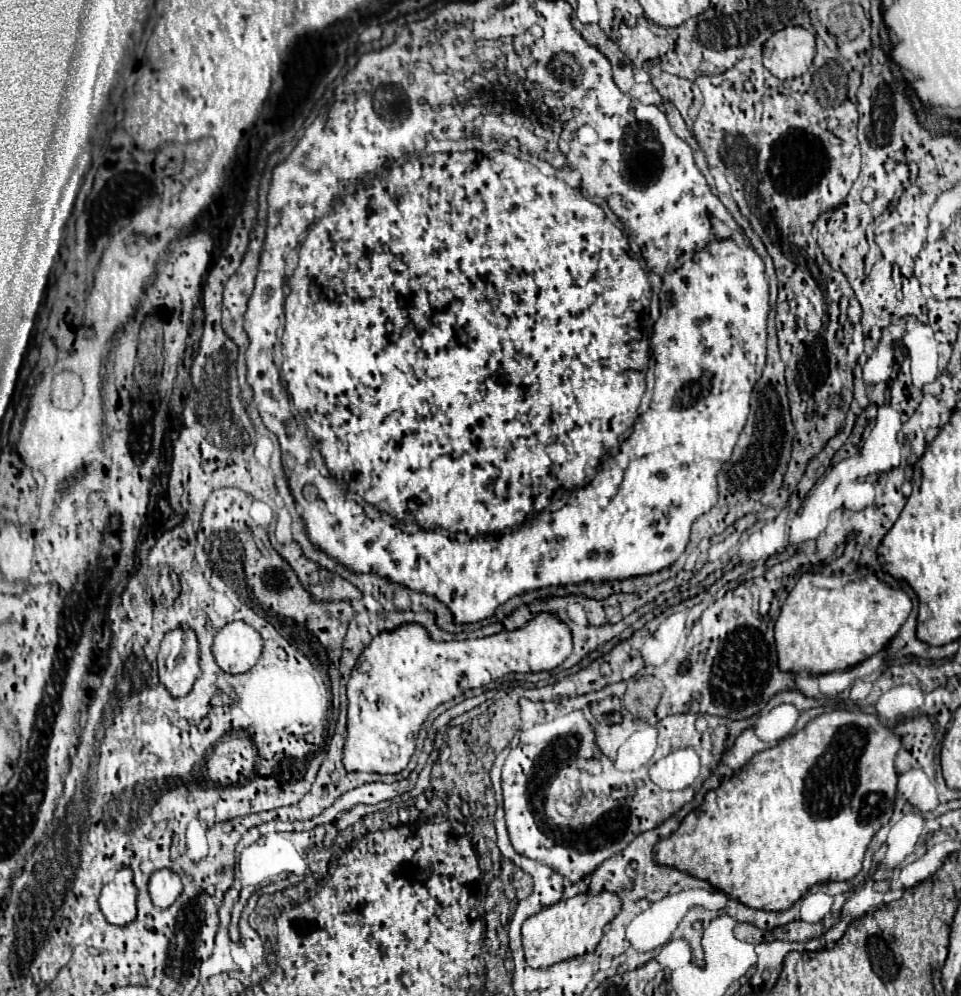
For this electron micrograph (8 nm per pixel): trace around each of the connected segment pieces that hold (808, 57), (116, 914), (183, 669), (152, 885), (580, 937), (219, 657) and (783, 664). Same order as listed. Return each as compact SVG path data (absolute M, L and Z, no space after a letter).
M787 26L781 32L775 32L763 46L763 64L765 68L781 78L803 76L815 56L815 34L801 26Z
M127 866L115 872L113 882L105 884L99 896L99 904L105 918L117 926L125 926L135 920L137 916L135 900L137 900L137 888L133 884L133 872Z
M191 628L169 630L161 642L159 678L173 696L185 696L193 682L201 676L199 642Z
M167 868L157 870L151 880L149 880L149 894L155 906L159 908L169 908L183 892L181 878Z
M601 892L601 894L577 894L575 898L561 900L541 912L533 914L523 922L523 948L525 960L531 968L549 968L551 964L571 960L593 952L603 936L603 928L619 914L621 900L617 894Z
M243 620L223 626L213 644L213 656L217 664L229 674L241 674L253 668L263 650L261 634Z
M859 568L853 574L803 574L795 588L789 592L785 604L781 606L781 614L775 622L775 648L779 656L779 668L783 672L801 672L807 670L811 674L829 674L837 670L847 670L861 664L865 658L883 650L889 640L899 632L903 622L911 612L909 596L891 588L867 568Z

